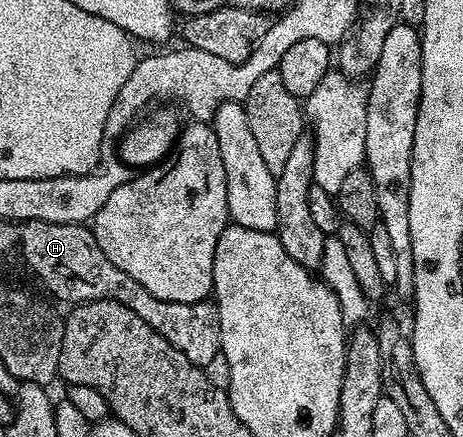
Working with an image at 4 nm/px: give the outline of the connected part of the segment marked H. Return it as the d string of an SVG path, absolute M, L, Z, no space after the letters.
M30 221L19 224L18 231L20 231L20 251L24 254L29 269L58 298L65 299L68 305L89 303L92 299L118 301L122 305L126 305L126 309L130 309L130 313L138 313L138 317L142 317L142 321L146 321L146 325L150 325L150 329L154 329L154 333L162 333L162 337L166 337L166 341L170 341L170 345L174 345L174 349L178 349L178 353L184 354L191 363L199 367L210 365L212 358L218 357L222 353L220 349L220 314L216 311L215 302L162 301L158 297L154 297L154 293L146 293L146 289L142 289L142 285L138 285L138 281L134 281L134 277L122 273L122 269L118 269L118 265L114 265L114 261L110 261L110 257L106 257L106 253L102 253L102 249L98 249L98 241L87 226L78 223L62 225L50 221Z

